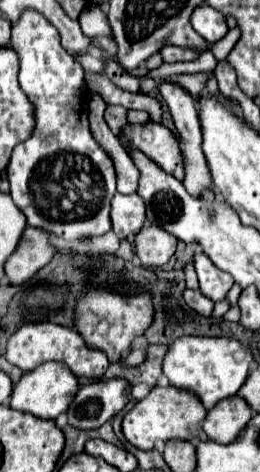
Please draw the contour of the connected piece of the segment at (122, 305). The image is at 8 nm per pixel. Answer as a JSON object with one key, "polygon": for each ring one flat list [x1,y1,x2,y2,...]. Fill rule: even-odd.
{"polygon":[[89,291,75,307,75,329,79,329,89,347,105,351,109,361,117,361,121,355,127,355,133,339,141,337,151,321,153,305,149,293,139,293,133,299,125,299,111,291]]}

